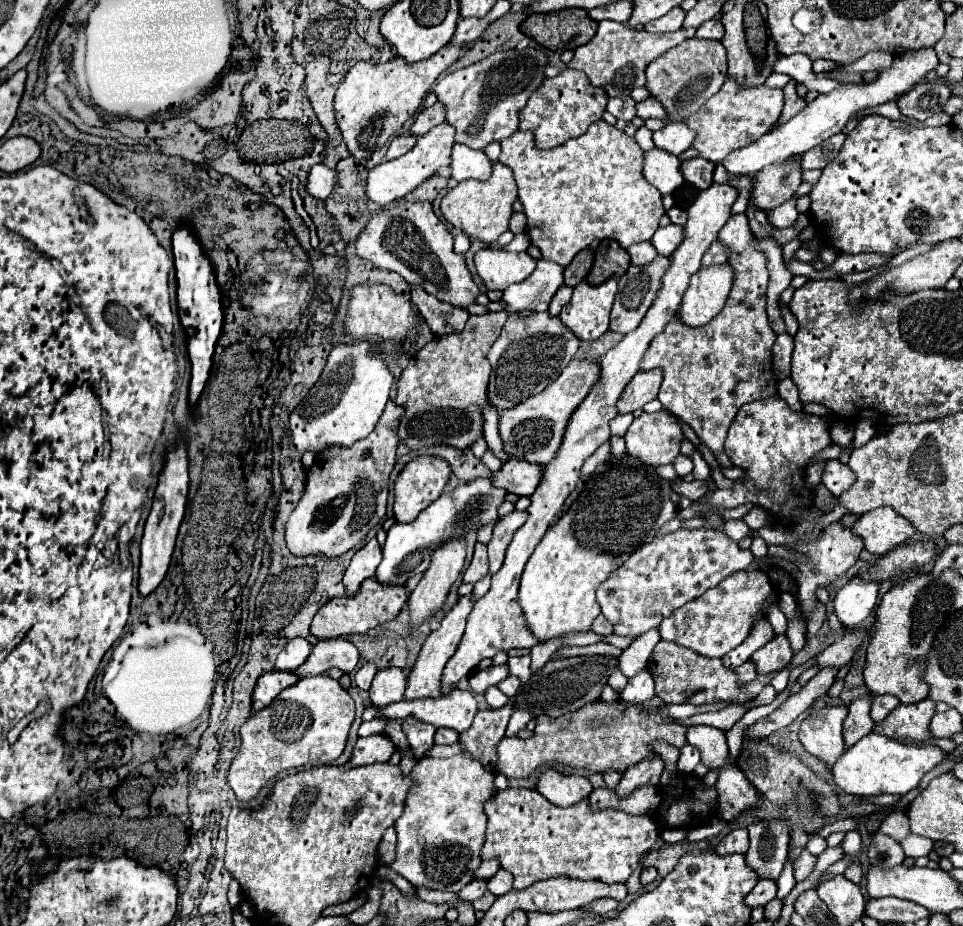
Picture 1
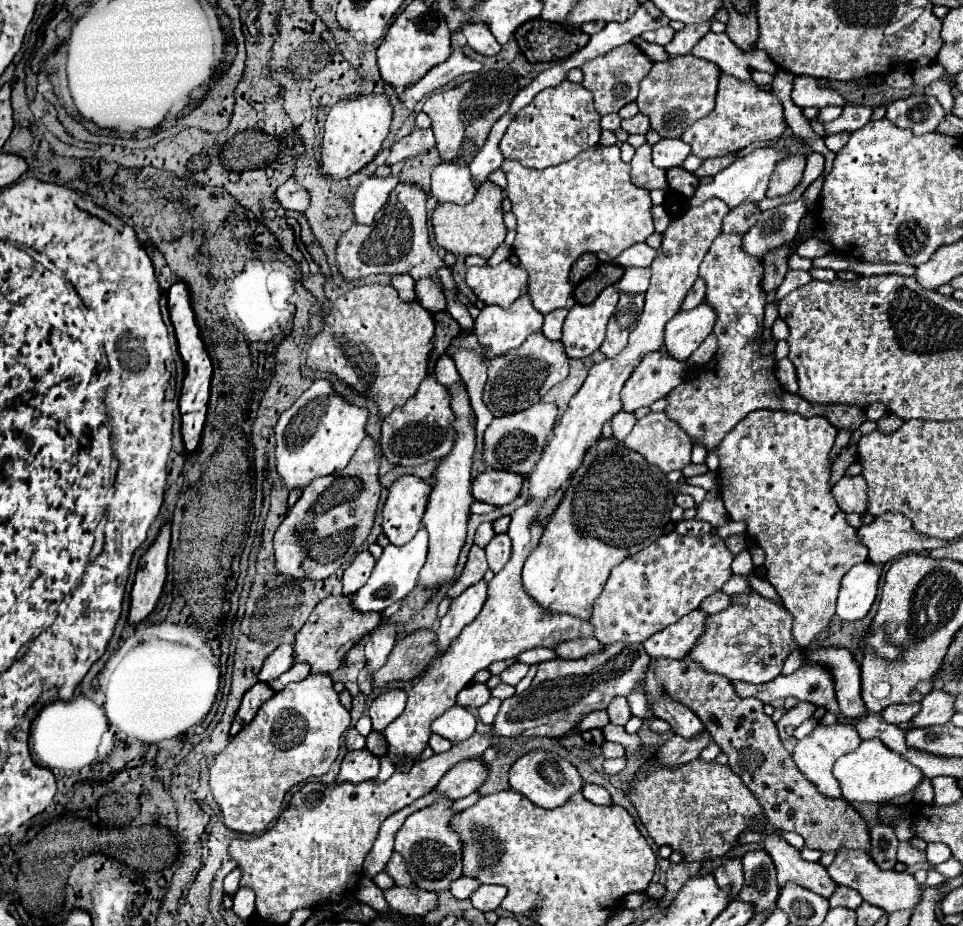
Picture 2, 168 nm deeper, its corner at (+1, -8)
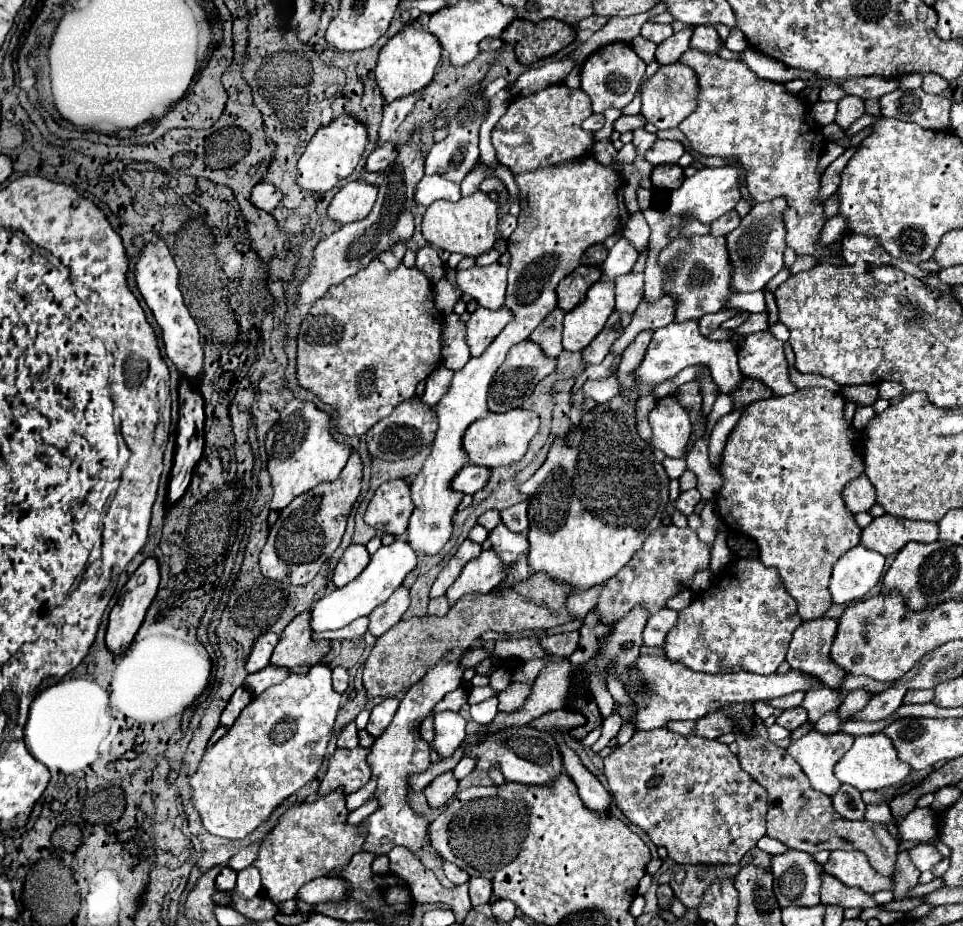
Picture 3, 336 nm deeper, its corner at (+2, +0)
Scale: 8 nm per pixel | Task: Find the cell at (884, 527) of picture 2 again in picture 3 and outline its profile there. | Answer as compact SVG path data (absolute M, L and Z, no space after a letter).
M883 514L863 528L861 544L883 556L899 552L907 542L935 542L939 536L935 522L917 522Z

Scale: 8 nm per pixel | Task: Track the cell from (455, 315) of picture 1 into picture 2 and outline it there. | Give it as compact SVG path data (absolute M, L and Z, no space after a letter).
M402 274L402 276L394 276L394 278L392 278L392 286L394 286L396 292L402 296L402 300L406 300L406 302L416 300L414 280L412 280L410 276L406 276L406 274Z

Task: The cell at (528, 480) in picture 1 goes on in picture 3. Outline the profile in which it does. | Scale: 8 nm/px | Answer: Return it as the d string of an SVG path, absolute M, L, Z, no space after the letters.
M465 464L465 468L461 468L453 480L451 480L451 488L461 492L461 494L475 494L477 490L481 490L485 486L489 478L489 468L481 468L475 464Z

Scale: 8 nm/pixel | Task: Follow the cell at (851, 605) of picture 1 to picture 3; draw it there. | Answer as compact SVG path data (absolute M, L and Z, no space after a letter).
M863 544L847 550L833 568L829 590L835 604L861 600L881 578L885 556L865 548Z

